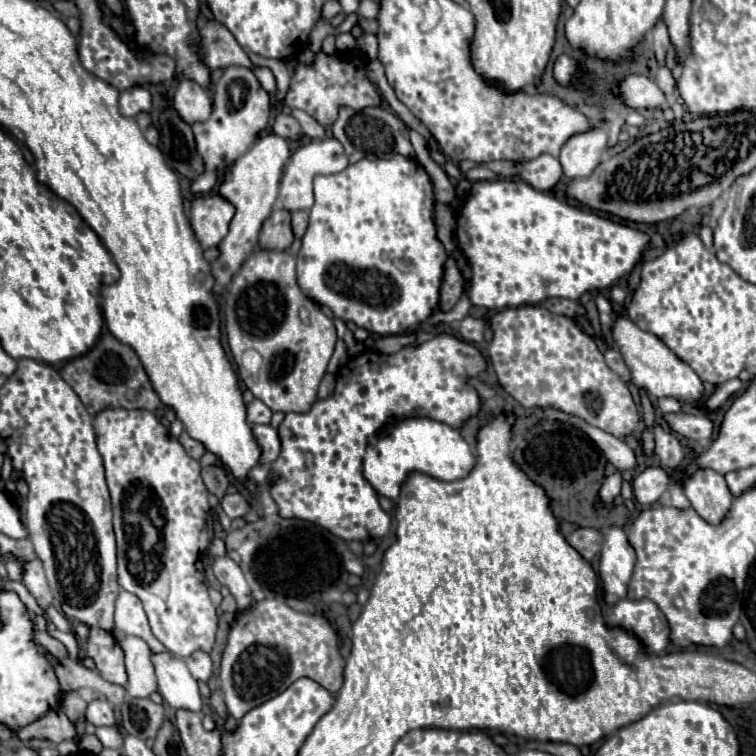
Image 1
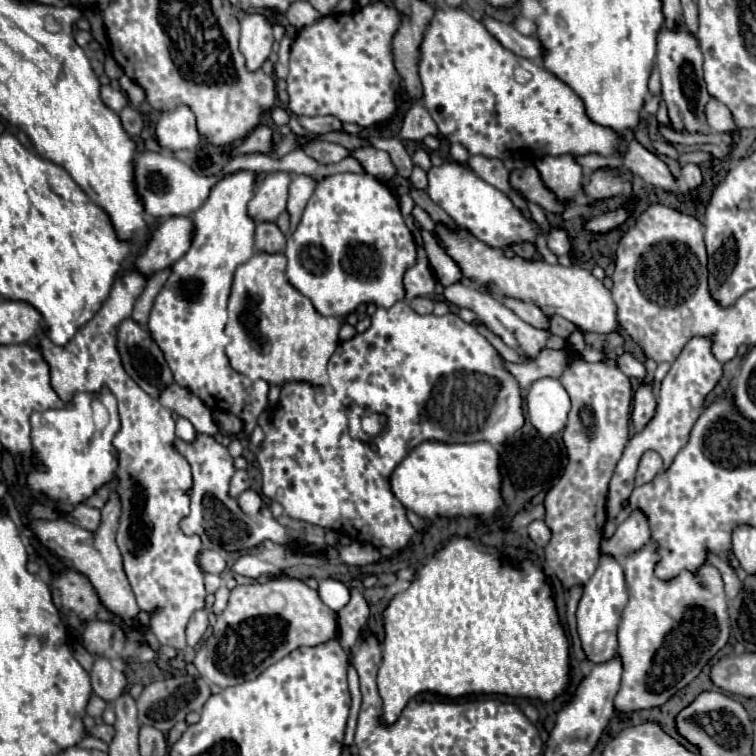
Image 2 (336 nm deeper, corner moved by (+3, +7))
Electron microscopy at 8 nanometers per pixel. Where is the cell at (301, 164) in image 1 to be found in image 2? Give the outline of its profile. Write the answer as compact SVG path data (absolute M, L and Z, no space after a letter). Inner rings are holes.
M286 172L268 174L248 204L248 216L254 222L276 222L276 218L286 210L288 184L290 176Z

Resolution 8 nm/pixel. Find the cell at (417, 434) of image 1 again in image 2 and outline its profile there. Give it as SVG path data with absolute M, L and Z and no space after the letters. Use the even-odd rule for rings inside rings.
M422 442L416 446L392 474L394 496L422 518L466 516L490 518L504 504L500 494L502 474L498 468L498 452L490 442L476 444L440 444Z

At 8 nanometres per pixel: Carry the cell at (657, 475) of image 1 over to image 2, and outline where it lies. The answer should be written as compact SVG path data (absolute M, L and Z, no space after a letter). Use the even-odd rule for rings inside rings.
M654 450L646 452L646 454L642 456L642 460L640 460L640 466L638 466L636 484L638 484L638 486L642 486L642 484L646 484L646 482L652 482L652 480L654 480L654 476L656 476L662 468L664 468L664 464L662 464L660 454L658 454L658 452L654 452Z

